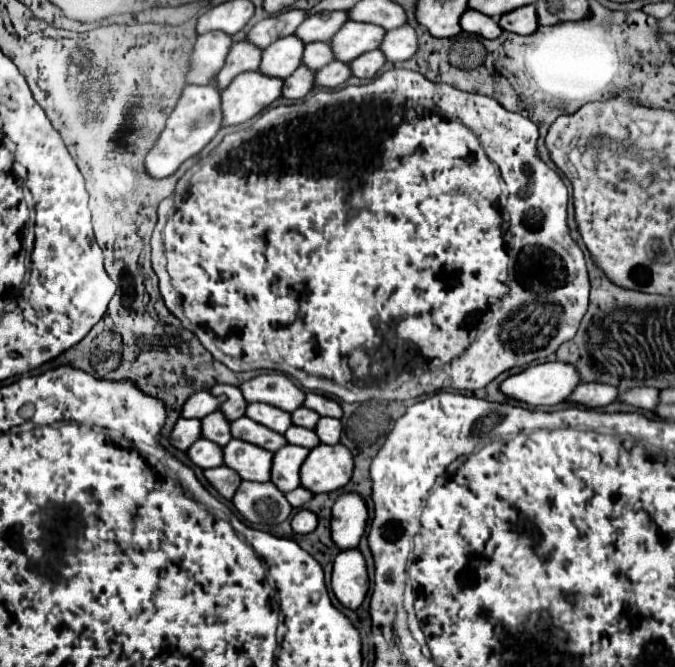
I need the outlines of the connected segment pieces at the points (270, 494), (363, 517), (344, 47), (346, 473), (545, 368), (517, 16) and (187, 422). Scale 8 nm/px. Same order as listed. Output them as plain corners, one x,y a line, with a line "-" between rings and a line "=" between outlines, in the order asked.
241,481
233,497
233,505
241,517
253,525
277,525
291,513
291,505
287,503
285,495
271,481
=
343,493
331,509
331,539
339,551
357,547
367,523
367,505
357,493
=
347,21
333,35
333,39
329,41
329,47
337,61
349,63
349,61
353,61
353,57
359,57
361,53
377,49
379,43
383,41
383,37
385,37
385,29
381,29
377,25
=
317,445
301,465
301,487
313,495
345,487
353,473
353,455
345,445
=
553,361
543,365
529,365
525,371
509,375
499,385
499,389
509,399
531,407
543,407
565,401
579,383
581,379
573,365
=
525,5
525,7
513,9
513,13
501,15
499,25
501,25
503,31
511,31
511,33
517,33
517,35
535,33
535,29
539,27
535,5
=
181,417
171,431
169,443
179,451
187,451
199,437
201,437
201,421

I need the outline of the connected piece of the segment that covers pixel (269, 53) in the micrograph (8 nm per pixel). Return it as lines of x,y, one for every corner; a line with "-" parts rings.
293,35
283,37
281,41
275,41
261,53
259,73
269,77
279,77
279,79
289,77
301,65
303,47
305,45

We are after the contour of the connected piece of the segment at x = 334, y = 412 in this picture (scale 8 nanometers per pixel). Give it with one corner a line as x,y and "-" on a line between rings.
307,393
305,395
305,401
303,401
303,407
307,409
313,409
315,413
319,413
321,417
335,417
335,419
341,419
341,407
339,403
335,403
333,399
327,399
323,395
317,395
317,393

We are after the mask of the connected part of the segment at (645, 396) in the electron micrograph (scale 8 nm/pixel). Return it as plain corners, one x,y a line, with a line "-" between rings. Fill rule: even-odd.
637,387
637,389
631,389
631,391
619,393
617,401
627,403
627,405
637,407
637,409
653,411
657,401
659,401
659,397
657,397
657,389
653,389
653,387

